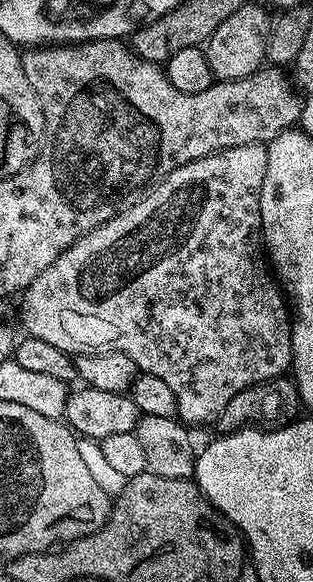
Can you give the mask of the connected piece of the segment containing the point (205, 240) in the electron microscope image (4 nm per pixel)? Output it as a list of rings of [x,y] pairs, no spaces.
[[[260,143],[239,145],[224,149],[221,153],[211,153],[202,159],[194,159],[159,178],[143,194],[145,197],[141,201],[134,202],[129,209],[121,208],[113,213],[106,223],[78,238],[73,245],[62,251],[62,255],[58,255],[58,259],[54,259],[54,263],[50,263],[50,267],[46,267],[46,271],[42,271],[42,275],[38,275],[38,279],[34,279],[34,283],[30,283],[28,288],[23,290],[19,298],[21,299],[20,321],[24,324],[23,332],[29,337],[37,337],[54,347],[63,349],[69,355],[87,352],[130,355],[130,359],[134,359],[140,373],[158,375],[158,379],[162,379],[162,383],[166,383],[166,387],[174,391],[179,420],[189,427],[204,425],[207,421],[215,422],[226,407],[226,403],[230,403],[230,399],[234,399],[238,391],[251,389],[254,385],[275,382],[277,377],[287,374],[292,363],[290,309],[281,286],[274,280],[258,248],[258,234],[261,232],[260,188],[262,179],[266,175],[267,154],[267,148]]]

